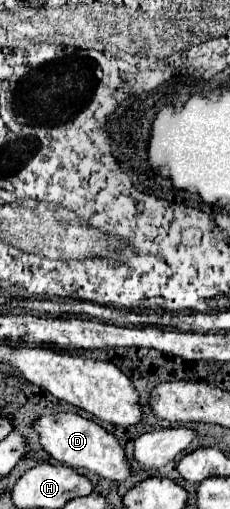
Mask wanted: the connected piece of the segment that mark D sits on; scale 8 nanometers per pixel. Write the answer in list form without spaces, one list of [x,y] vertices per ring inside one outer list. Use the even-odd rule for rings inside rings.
[[[48,414],[34,422],[34,430],[40,434],[42,448],[62,464],[98,474],[114,482],[124,482],[132,474],[132,468],[126,460],[126,452],[116,440],[116,436],[88,418],[82,418],[78,414]]]

